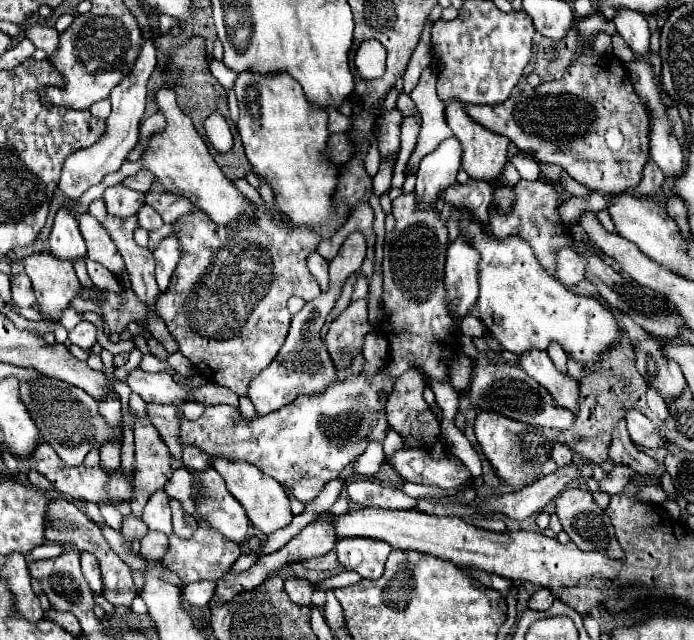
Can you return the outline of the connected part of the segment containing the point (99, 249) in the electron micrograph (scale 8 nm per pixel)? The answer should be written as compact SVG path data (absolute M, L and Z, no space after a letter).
M89 212L81 214L77 222L81 228L81 236L87 242L87 258L103 264L113 274L119 274L125 264L121 260L121 254L117 252L117 246L113 244L113 240L109 240L105 228L101 228L101 224Z

